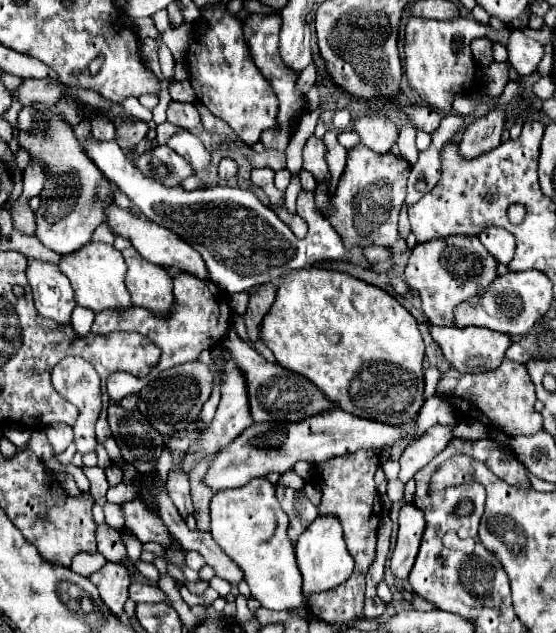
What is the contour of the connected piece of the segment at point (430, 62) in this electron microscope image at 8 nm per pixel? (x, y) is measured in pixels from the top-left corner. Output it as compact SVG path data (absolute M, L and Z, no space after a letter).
M466 16L444 22L426 18L408 20L404 38L404 70L410 86L428 106L440 112L450 112L454 94L462 94L464 86L470 88L470 76L474 76L476 68L476 62L470 52L470 42L482 36L486 36L486 28Z

